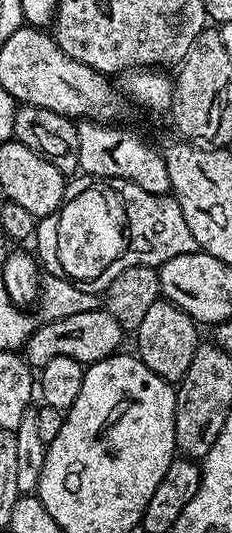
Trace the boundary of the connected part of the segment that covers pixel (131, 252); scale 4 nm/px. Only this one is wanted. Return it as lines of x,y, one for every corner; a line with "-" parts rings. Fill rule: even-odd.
101,178
101,198
105,202
105,208
107,208
111,220
115,222
115,226
119,230
121,246
119,246
117,254
113,258
109,258
109,262
99,270
99,274
95,274
91,278
73,276
63,266
63,260
59,254
59,224
61,224
63,214
59,209
55,209
50,216
40,217
35,233
35,243
37,242
35,256
40,267
48,275
63,278
67,282
79,286
79,290
101,294
111,282
115,282
115,278
119,278
119,274
123,274
123,270
127,270
131,266
140,264
160,266
179,254
198,251
195,234
191,234
191,226
187,226
187,218
183,218
183,210
172,195
156,196
135,186
135,182

